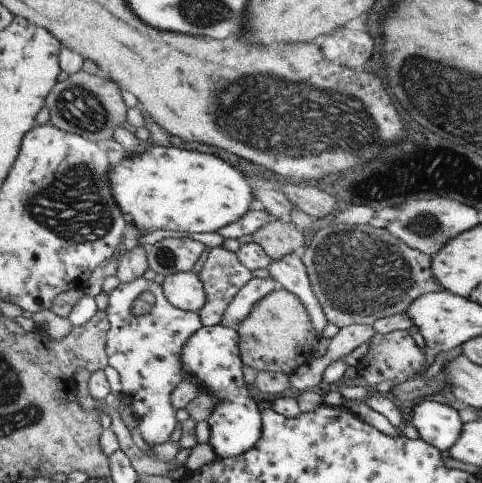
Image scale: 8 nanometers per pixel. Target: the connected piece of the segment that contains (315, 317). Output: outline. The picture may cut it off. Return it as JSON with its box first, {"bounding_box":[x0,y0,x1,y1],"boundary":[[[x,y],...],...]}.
{"bounding_box":[268,252,328,332],"boundary":[[[291,252],[291,254],[283,256],[281,260],[272,260],[268,272],[280,288],[296,294],[304,301],[307,314],[311,318],[311,324],[315,326],[317,332],[322,332],[328,323],[322,306],[319,305],[319,301],[313,294],[311,282],[308,280],[308,273],[305,272],[302,253]]]}

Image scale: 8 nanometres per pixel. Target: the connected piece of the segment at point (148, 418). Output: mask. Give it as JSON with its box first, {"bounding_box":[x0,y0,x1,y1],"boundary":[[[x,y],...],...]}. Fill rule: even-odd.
{"bounding_box":[107,278,204,446],"boundary":[[[137,278],[129,283],[119,284],[109,294],[109,308],[107,308],[110,320],[110,331],[108,334],[108,362],[120,376],[122,386],[122,399],[132,407],[132,412],[138,421],[138,428],[142,439],[148,446],[164,444],[169,441],[173,430],[177,429],[177,409],[173,407],[172,395],[180,383],[187,377],[182,362],[182,353],[189,340],[197,331],[201,330],[204,324],[201,322],[199,312],[186,311],[177,308],[165,295],[164,286],[147,280],[147,278]],[[149,292],[155,296],[154,306],[149,314],[137,316],[133,314],[135,300],[143,294]]]}

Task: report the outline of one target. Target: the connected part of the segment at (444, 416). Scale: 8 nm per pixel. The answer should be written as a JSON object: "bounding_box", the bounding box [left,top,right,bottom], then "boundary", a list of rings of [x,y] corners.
{"bounding_box":[411,400,463,451],"boundary":[[[423,400],[411,410],[411,424],[419,438],[437,451],[448,450],[461,433],[463,422],[451,406]]]}

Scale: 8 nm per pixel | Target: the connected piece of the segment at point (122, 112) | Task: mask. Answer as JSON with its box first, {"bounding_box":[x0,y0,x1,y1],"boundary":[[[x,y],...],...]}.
{"bounding_box":[45,72,129,144],"boundary":[[[87,72],[71,74],[64,81],[58,82],[45,106],[50,112],[49,122],[56,128],[76,133],[97,144],[113,140],[117,126],[126,126],[125,118],[129,112],[115,82]]]}

